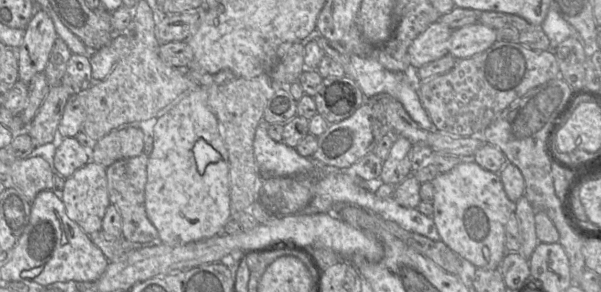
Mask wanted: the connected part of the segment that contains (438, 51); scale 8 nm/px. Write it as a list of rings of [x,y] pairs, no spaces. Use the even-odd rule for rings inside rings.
[[[442,22],[431,24],[408,48],[410,65],[419,68],[449,54],[449,40],[453,29]]]

